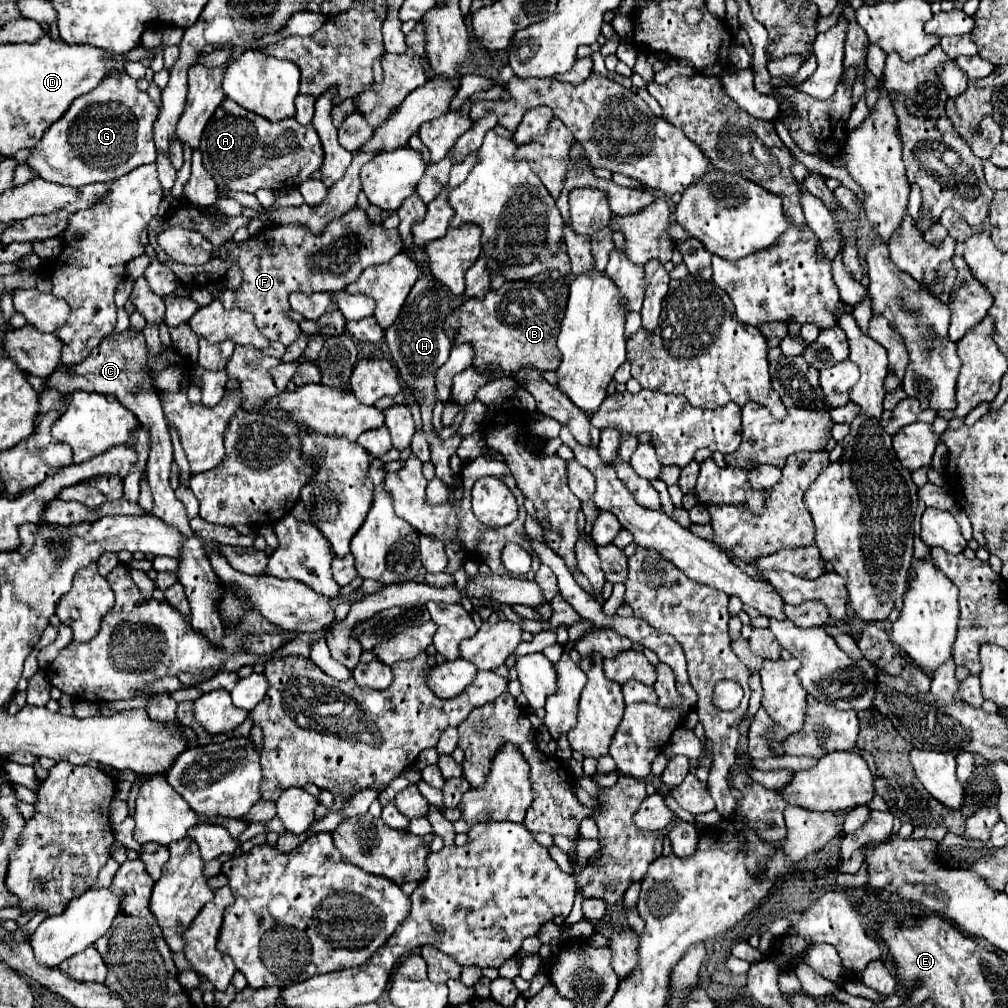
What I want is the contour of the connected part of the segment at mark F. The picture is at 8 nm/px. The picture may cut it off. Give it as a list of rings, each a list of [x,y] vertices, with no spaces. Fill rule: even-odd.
[[[356,207],[346,217],[340,217],[338,221],[332,221],[330,227],[324,229],[322,235],[312,235],[308,229],[302,229],[298,223],[290,225],[274,225],[272,229],[266,227],[262,229],[260,235],[250,237],[244,245],[236,245],[234,241],[230,247],[222,247],[220,255],[232,265],[234,261],[240,263],[244,271],[244,283],[236,291],[236,307],[242,311],[248,311],[254,315],[254,321],[258,329],[268,337],[270,341],[280,341],[282,345],[292,345],[300,337],[300,327],[290,325],[292,319],[288,317],[288,295],[294,291],[302,293],[316,293],[316,291],[344,291],[350,283],[354,283],[360,273],[372,265],[382,265],[390,261],[390,257],[398,255],[402,251],[402,241],[398,229],[386,229],[384,225],[374,225],[368,217],[366,211]]]

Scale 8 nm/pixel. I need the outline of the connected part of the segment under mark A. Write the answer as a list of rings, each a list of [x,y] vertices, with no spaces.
[[[226,99],[208,121],[200,151],[204,155],[204,167],[212,173],[218,187],[246,193],[254,193],[258,189],[298,187],[310,177],[310,173],[318,171],[324,161],[324,151],[312,125],[300,125],[294,117],[272,123],[230,99]]]

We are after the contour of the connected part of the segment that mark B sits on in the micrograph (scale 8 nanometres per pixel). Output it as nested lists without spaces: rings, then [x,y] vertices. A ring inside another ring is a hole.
[[[544,271],[534,279],[506,281],[498,291],[488,291],[484,299],[468,299],[446,321],[446,335],[456,343],[474,345],[474,367],[490,365],[506,377],[522,365],[534,365],[540,371],[556,371],[562,355],[556,347],[560,321],[568,303],[568,281],[560,271]]]

